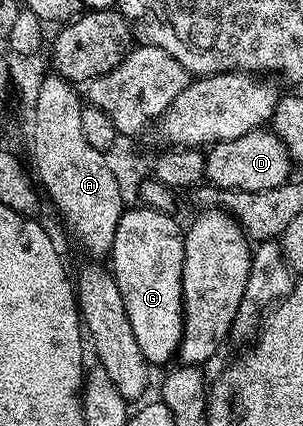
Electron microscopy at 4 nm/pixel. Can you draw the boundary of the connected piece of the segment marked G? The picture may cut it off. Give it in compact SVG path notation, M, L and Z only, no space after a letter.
M135 206L123 211L116 226L116 238L110 247L108 267L114 273L114 281L124 298L124 310L128 310L128 323L136 334L136 342L144 358L152 366L169 365L175 359L181 346L182 338L182 275L184 274L185 238L184 228L178 225L169 212L158 212L155 209Z

